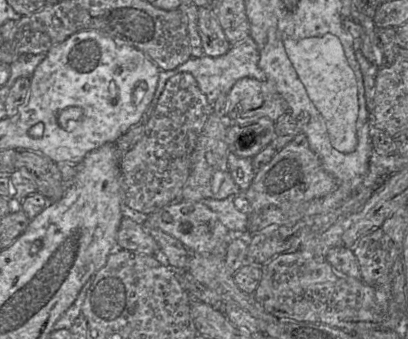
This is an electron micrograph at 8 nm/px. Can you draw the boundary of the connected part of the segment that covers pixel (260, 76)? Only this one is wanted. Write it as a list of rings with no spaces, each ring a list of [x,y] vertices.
[[[248,35],[245,39],[230,47],[230,49],[221,56],[218,57],[210,57],[203,55],[199,58],[189,58],[185,63],[179,65],[177,68],[173,70],[159,72],[159,79],[157,88],[153,97],[151,104],[146,110],[146,116],[143,120],[145,122],[147,118],[149,118],[156,105],[157,102],[163,92],[163,89],[166,85],[166,82],[172,76],[178,73],[190,73],[195,78],[200,90],[205,94],[208,103],[213,106],[219,95],[228,94],[233,85],[242,78],[254,78],[259,81],[265,81],[266,75],[258,66],[259,61],[259,52],[256,43],[254,40]]]

